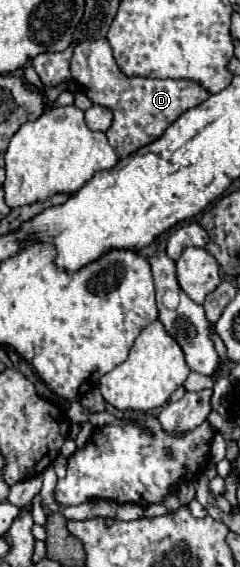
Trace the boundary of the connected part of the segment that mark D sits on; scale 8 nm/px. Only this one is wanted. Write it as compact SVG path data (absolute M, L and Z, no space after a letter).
M107 39L83 41L75 47L71 57L71 77L83 87L91 97L93 105L103 105L113 111L113 125L107 131L109 145L115 149L119 159L133 155L137 149L149 145L161 133L177 121L185 111L203 103L209 93L193 81L173 81L173 79L145 79L145 77L125 77L111 55Z

